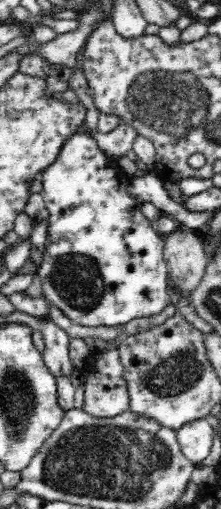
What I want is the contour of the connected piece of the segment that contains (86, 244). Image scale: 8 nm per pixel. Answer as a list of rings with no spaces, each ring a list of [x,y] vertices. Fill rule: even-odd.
[[[76,134],[65,143],[62,150],[60,162],[57,165],[50,166],[43,173],[43,195],[49,213],[49,228],[47,244],[44,250],[44,259],[36,272],[42,280],[42,290],[46,294],[46,298],[54,305],[58,305],[64,314],[66,314],[74,323],[78,325],[86,325],[86,327],[96,327],[99,325],[114,325],[116,327],[123,326],[131,319],[136,317],[146,317],[151,314],[159,313],[163,308],[170,304],[167,287],[169,284],[169,268],[163,257],[165,239],[163,235],[158,234],[156,229],[146,219],[140,211],[141,203],[129,194],[126,185],[120,182],[120,176],[123,172],[118,168],[118,163],[106,156],[96,144],[96,140],[88,134]]]

